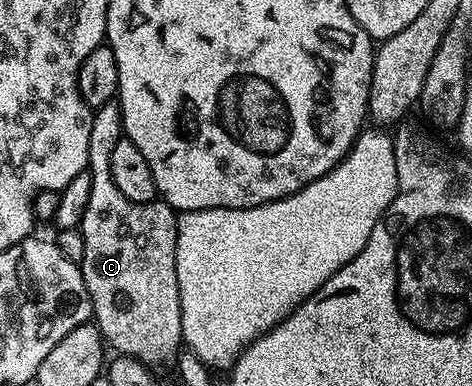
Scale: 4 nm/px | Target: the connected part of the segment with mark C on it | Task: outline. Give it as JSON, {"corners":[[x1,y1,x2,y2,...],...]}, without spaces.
{"corners":[[112,101,94,108,91,116,91,128,89,129,89,161,87,170,91,173,91,184,89,185,89,201,83,210,83,222,81,230,83,240,85,241,85,253,83,254,83,276,85,277,85,289,89,289,91,298,91,314,93,322,99,329,103,342,108,348,112,347,112,352,129,357,137,357,137,361,147,364,152,369,159,369,162,363,176,362,177,356,183,343,183,326,181,325,181,297,179,296,179,286,177,285,177,265,175,264,175,254,177,253,177,225,179,220,175,208,162,201,152,201,149,203,138,203,129,201,117,185,113,185,113,173,109,173,109,156,113,154,113,145,117,145,119,139,124,138,123,133,123,110,119,107,118,102]]}

